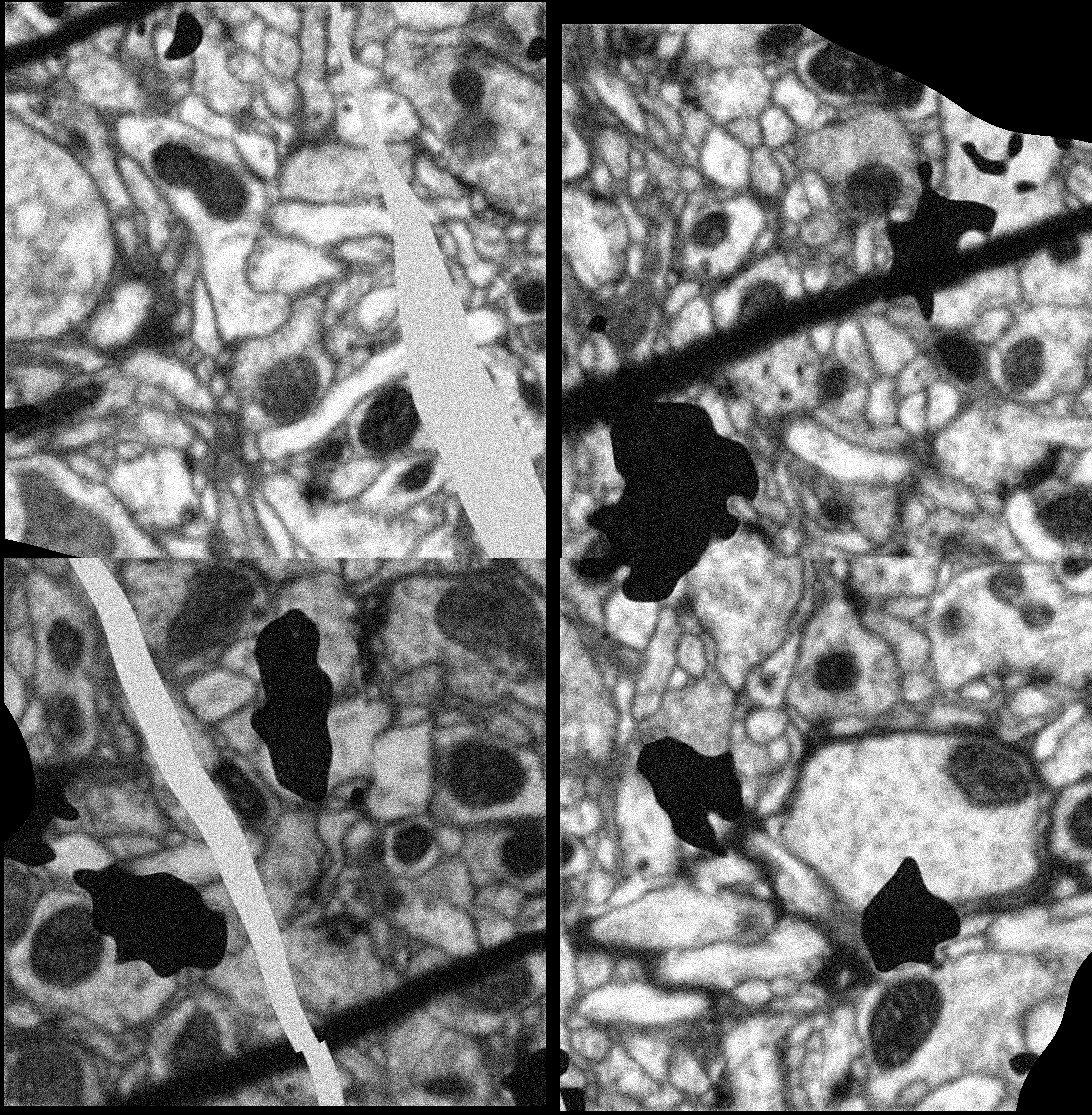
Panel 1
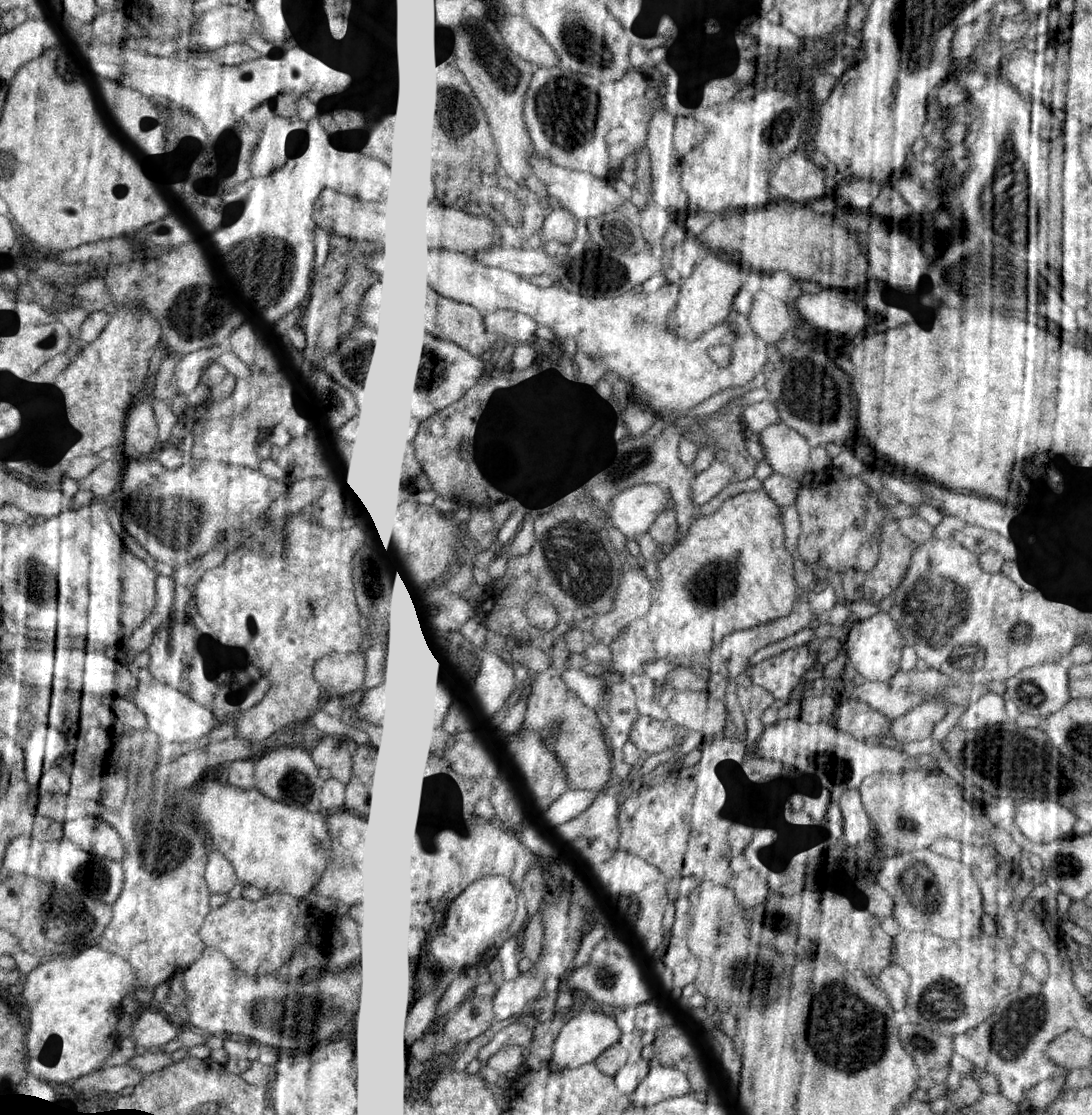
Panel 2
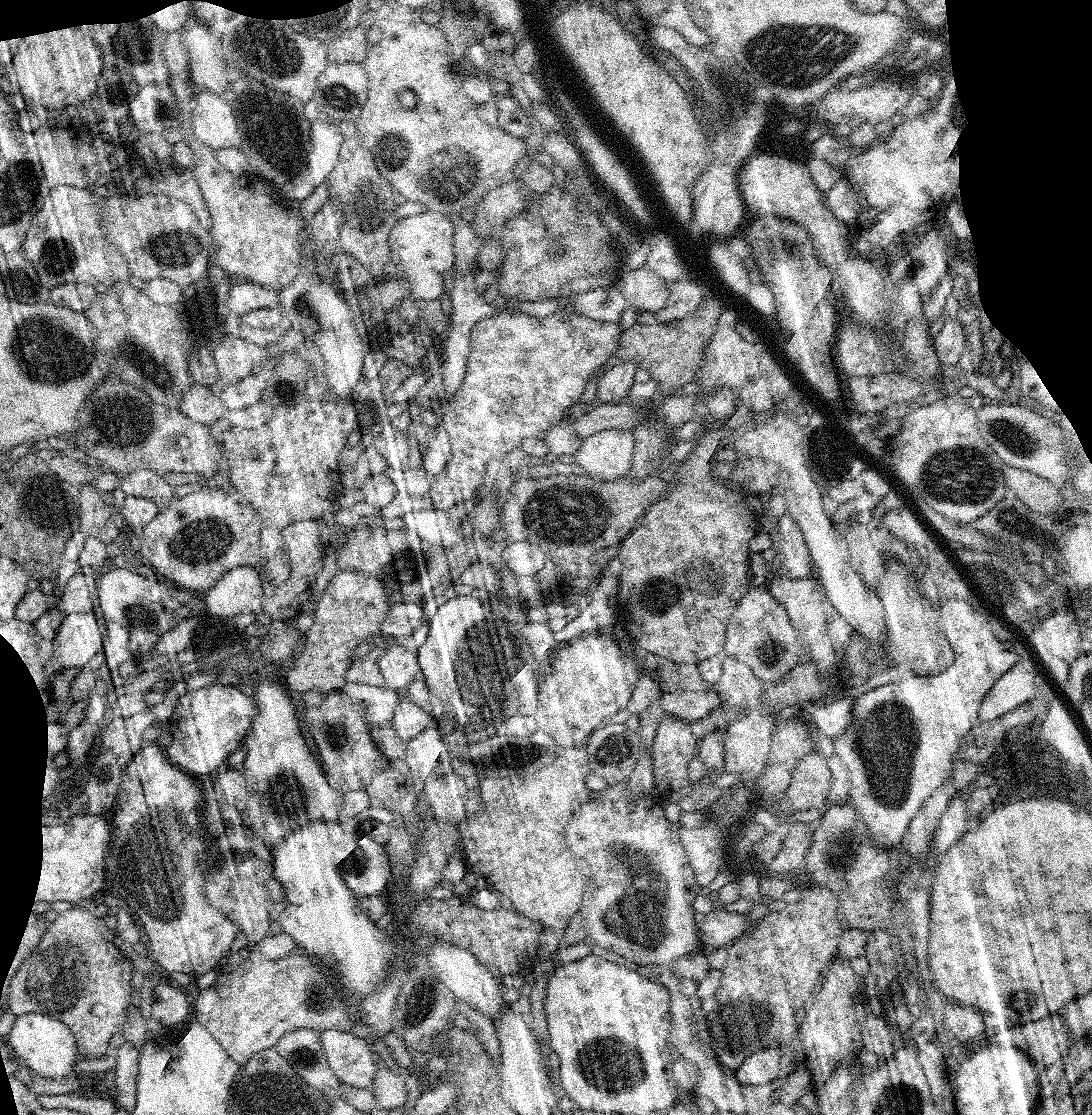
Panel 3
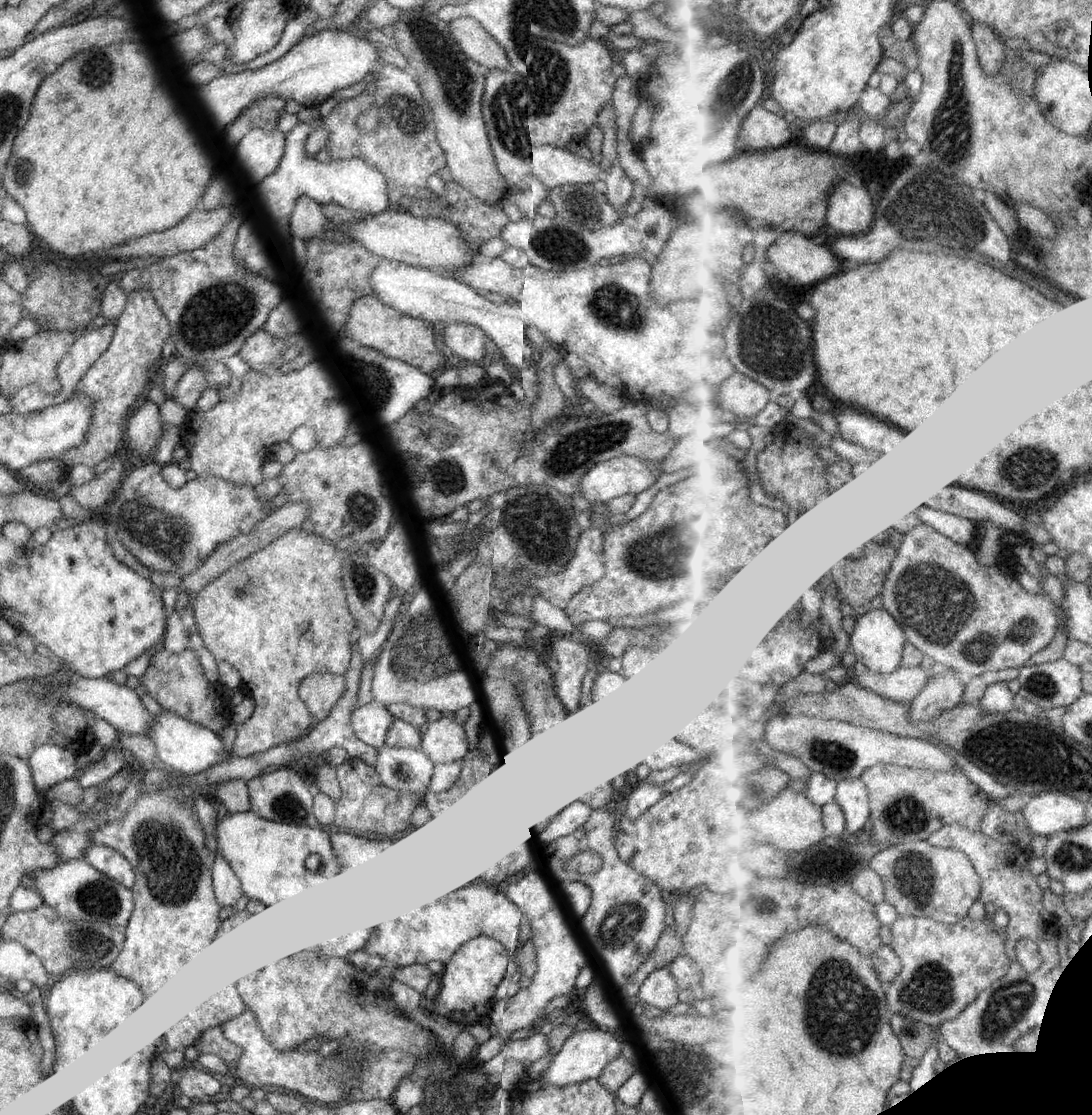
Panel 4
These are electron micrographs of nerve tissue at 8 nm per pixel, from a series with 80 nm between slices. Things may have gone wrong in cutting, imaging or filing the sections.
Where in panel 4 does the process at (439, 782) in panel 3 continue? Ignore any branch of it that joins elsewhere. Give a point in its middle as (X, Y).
(322, 693)

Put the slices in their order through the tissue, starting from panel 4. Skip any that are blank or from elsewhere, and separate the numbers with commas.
4, 2, 3, 1

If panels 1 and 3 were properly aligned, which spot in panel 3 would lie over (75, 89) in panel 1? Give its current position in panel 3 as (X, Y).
(873, 906)

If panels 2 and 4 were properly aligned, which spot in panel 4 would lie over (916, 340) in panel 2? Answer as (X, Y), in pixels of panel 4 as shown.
(861, 284)

